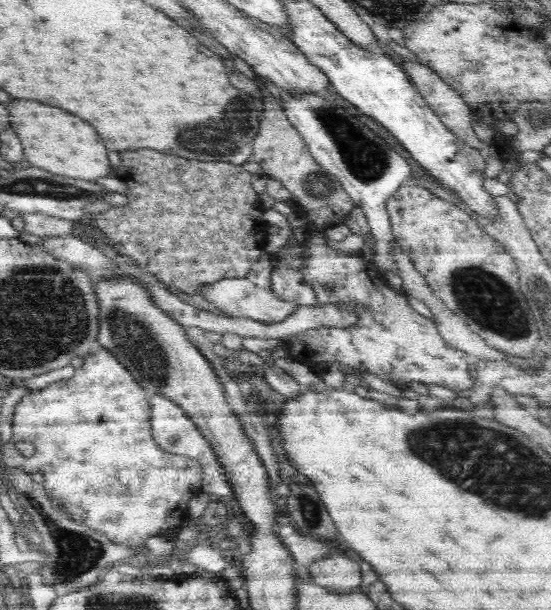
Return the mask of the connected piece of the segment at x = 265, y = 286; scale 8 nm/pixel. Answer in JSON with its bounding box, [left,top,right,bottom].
[201,254,299,324]

